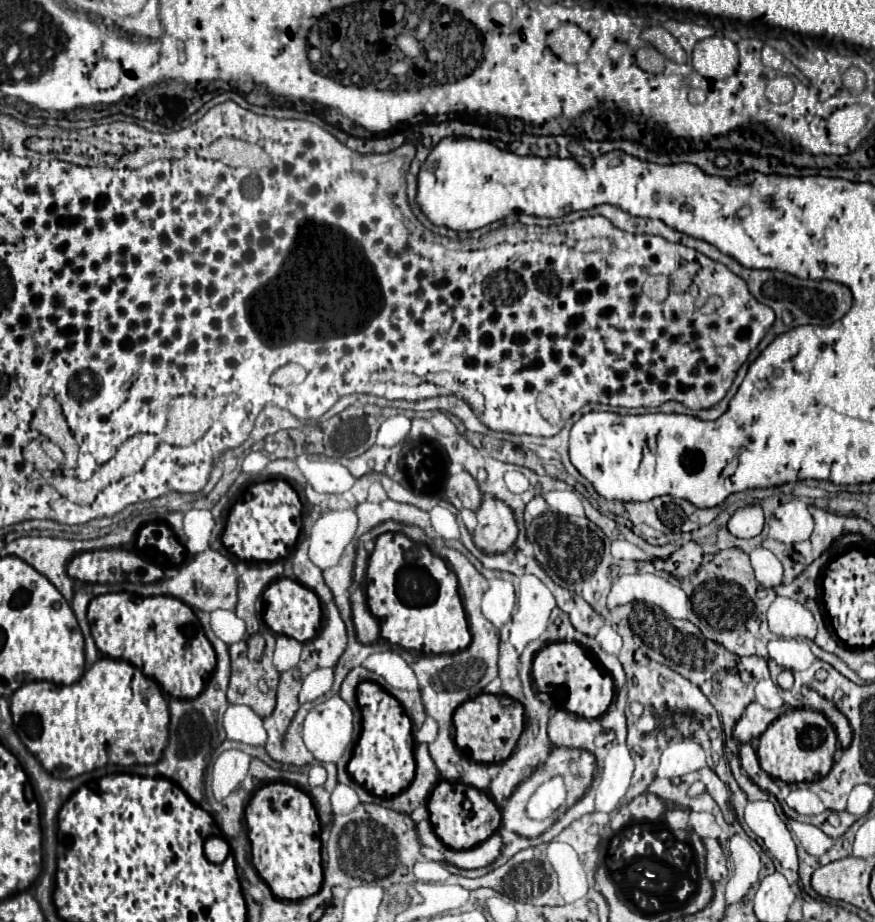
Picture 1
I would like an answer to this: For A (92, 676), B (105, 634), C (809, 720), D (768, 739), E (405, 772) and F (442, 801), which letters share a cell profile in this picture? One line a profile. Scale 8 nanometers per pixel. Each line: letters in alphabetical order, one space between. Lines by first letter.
A
B
C D
E
F

